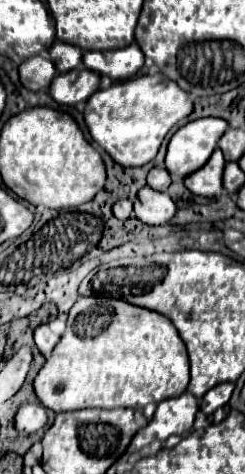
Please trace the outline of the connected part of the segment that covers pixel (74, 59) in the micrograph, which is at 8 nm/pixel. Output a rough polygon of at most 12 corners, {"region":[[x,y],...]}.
{"region":[[55,42],[49,48],[57,72],[81,64],[83,52],[73,44]]}

